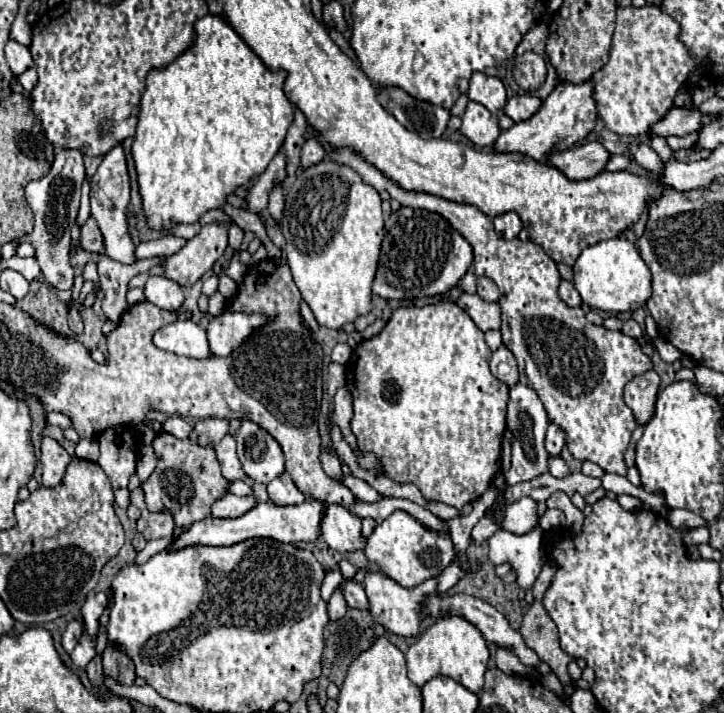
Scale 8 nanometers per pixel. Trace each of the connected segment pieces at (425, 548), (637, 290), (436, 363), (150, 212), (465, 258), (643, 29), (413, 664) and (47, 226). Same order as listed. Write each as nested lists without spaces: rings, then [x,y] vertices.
[[[395,511],[387,519],[383,519],[371,533],[365,543],[365,555],[371,565],[379,565],[379,569],[397,581],[401,587],[411,589],[429,577],[441,575],[441,571],[455,561],[455,549],[449,533],[435,533],[425,529],[417,519],[413,519],[405,511]]]
[[[625,237],[599,241],[581,251],[573,265],[573,285],[581,295],[581,301],[591,309],[601,311],[635,311],[651,297],[651,271],[637,253],[635,245]]]
[[[443,301],[443,303],[435,303],[435,305],[425,305],[425,307],[399,307],[399,309],[395,309],[393,315],[389,317],[385,329],[379,335],[361,341],[353,349],[353,355],[351,355],[349,363],[345,365],[345,369],[347,369],[347,389],[351,391],[351,397],[353,397],[351,431],[357,439],[359,451],[373,453],[377,457],[377,463],[381,465],[381,471],[389,479],[393,479],[395,483],[417,485],[427,501],[445,503],[445,505],[463,509],[463,505],[473,503],[475,499],[479,499],[489,489],[489,485],[493,483],[497,473],[501,471],[501,439],[503,439],[503,431],[507,427],[505,419],[507,419],[507,401],[509,401],[509,387],[503,381],[499,381],[497,377],[491,375],[489,359],[491,359],[491,349],[483,341],[483,331],[455,303]]]
[[[217,15],[201,17],[195,23],[195,41],[193,41],[193,45],[183,55],[179,55],[171,65],[167,65],[165,69],[153,69],[147,75],[147,89],[143,93],[143,99],[141,99],[139,125],[137,125],[137,131],[133,135],[131,153],[133,153],[133,161],[135,161],[135,169],[137,169],[137,183],[139,183],[139,195],[141,195],[143,213],[145,213],[147,225],[151,229],[169,231],[175,225],[181,225],[181,223],[187,225],[187,223],[199,221],[209,209],[219,209],[237,187],[247,185],[249,181],[253,181],[255,177],[259,177],[267,169],[269,161],[281,149],[289,125],[293,123],[293,105],[283,93],[283,83],[285,83],[285,71],[275,71],[275,73],[269,71],[263,65],[263,61],[247,47],[247,43],[235,33],[235,29],[223,17],[217,17]]]
[[[401,207],[385,221],[385,239],[379,269],[373,281],[373,293],[383,299],[441,295],[459,283],[459,279],[469,271],[471,263],[471,245],[439,213]]]
[[[645,5],[641,9],[635,7],[619,7],[617,9],[617,27],[613,35],[613,45],[609,53],[609,61],[603,69],[599,69],[593,75],[593,99],[597,105],[597,113],[617,135],[641,135],[649,133],[649,125],[657,123],[673,106],[673,97],[679,87],[687,83],[689,73],[697,67],[697,63],[689,57],[689,51],[685,45],[681,45],[679,37],[679,25],[657,5]]]
[[[441,617],[435,625],[431,625],[421,635],[417,643],[409,647],[409,651],[405,653],[405,659],[407,659],[409,679],[417,687],[423,687],[429,679],[437,675],[445,675],[477,695],[483,685],[483,673],[487,669],[489,649],[481,631],[475,625],[471,625],[463,617]]]
[[[61,149],[55,155],[51,171],[31,181],[25,187],[27,203],[35,213],[35,229],[29,235],[29,243],[35,247],[35,257],[41,265],[41,271],[49,285],[57,289],[71,289],[73,287],[73,269],[69,265],[69,245],[71,245],[71,225],[77,219],[79,211],[79,197],[81,197],[81,183],[85,179],[83,167],[83,153],[79,149]]]

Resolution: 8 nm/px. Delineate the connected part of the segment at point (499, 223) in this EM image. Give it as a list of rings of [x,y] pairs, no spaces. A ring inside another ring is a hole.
[[[503,213],[503,215],[497,215],[493,219],[493,225],[495,225],[495,231],[503,237],[503,239],[515,239],[521,231],[521,219],[517,213]]]

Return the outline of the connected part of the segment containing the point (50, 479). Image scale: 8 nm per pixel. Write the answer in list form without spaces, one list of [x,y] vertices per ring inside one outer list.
[[[41,437],[41,465],[43,465],[43,485],[53,487],[61,483],[65,465],[69,463],[69,453],[51,437]]]

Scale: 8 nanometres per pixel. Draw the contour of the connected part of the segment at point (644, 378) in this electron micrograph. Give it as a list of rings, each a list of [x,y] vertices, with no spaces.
[[[653,369],[645,371],[643,375],[631,379],[625,385],[625,403],[633,411],[635,421],[639,425],[647,425],[649,419],[653,417],[659,385],[661,385],[661,379]]]

